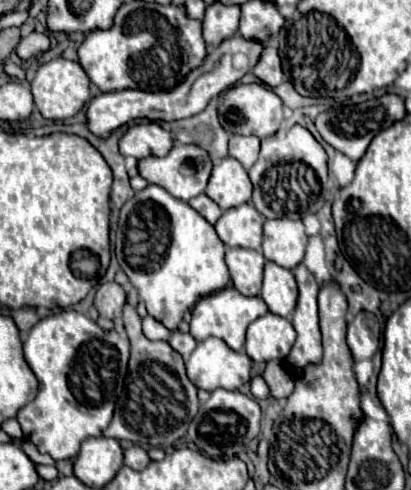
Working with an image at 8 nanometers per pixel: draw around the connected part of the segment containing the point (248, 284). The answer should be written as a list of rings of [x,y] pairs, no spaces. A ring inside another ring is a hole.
[[[228,248],[226,266],[234,288],[244,296],[258,296],[262,288],[264,256],[248,248]]]

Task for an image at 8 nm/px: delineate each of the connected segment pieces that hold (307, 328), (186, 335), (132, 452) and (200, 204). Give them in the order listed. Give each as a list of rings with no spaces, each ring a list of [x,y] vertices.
[[[298,264],[294,270],[296,282],[298,282],[298,304],[292,314],[292,326],[296,330],[296,342],[286,358],[288,366],[294,372],[300,372],[306,364],[318,362],[322,358],[322,344],[320,344],[320,328],[318,328],[318,308],[316,308],[316,296],[318,296],[318,282],[314,274],[304,266]]]
[[[172,330],[172,336],[170,336],[168,344],[170,344],[176,352],[180,352],[184,360],[186,360],[186,358],[192,354],[192,350],[196,348],[196,340],[192,338],[192,334],[190,334],[190,332],[180,332],[180,330]]]
[[[130,446],[128,450],[124,450],[124,464],[132,470],[142,470],[146,468],[150,462],[146,450],[142,450],[140,446]]]
[[[200,194],[200,196],[192,198],[188,204],[190,204],[200,216],[204,216],[210,224],[216,224],[216,220],[218,220],[220,214],[222,214],[220,206],[218,206],[214,200],[210,200],[206,194]]]

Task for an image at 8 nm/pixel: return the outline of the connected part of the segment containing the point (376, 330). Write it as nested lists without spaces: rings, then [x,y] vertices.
[[[360,312],[348,324],[348,346],[354,360],[372,358],[380,344],[380,324],[374,314]]]

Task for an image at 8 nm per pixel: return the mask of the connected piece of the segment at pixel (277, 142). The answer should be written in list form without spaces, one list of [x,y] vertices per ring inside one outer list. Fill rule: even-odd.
[[[292,126],[284,136],[262,140],[260,158],[250,168],[254,184],[252,202],[266,218],[302,218],[308,212],[318,212],[328,196],[326,152],[304,126]]]

